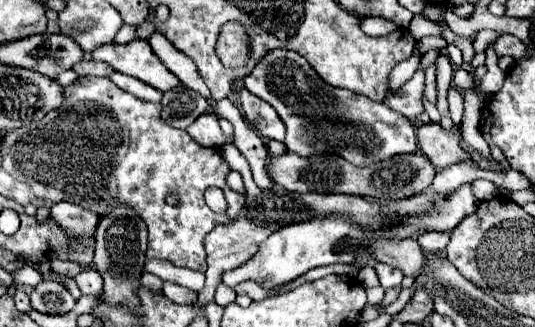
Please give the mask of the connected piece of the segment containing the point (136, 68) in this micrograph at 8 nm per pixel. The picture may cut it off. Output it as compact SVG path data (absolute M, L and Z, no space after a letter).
M132 40L128 44L104 44L92 50L94 60L108 62L118 72L134 76L144 84L156 90L170 90L180 84L180 80L160 62L160 58L152 52L146 40Z

